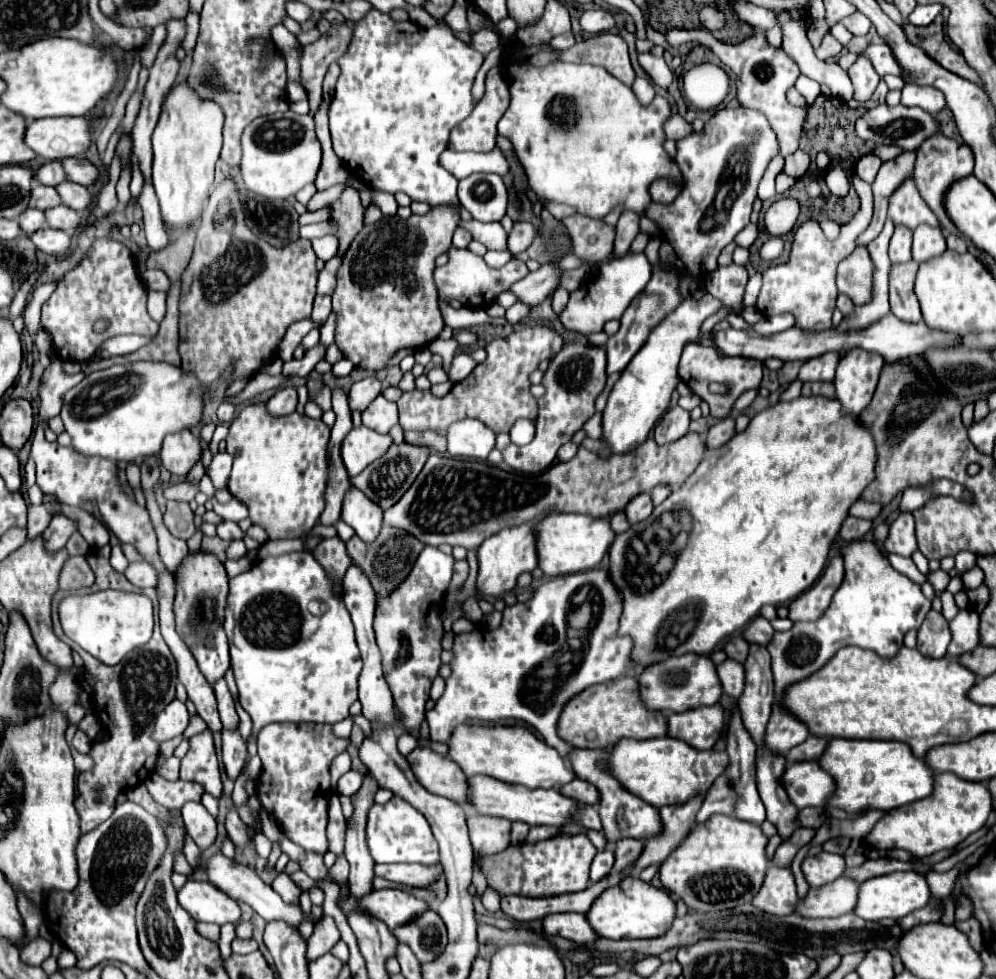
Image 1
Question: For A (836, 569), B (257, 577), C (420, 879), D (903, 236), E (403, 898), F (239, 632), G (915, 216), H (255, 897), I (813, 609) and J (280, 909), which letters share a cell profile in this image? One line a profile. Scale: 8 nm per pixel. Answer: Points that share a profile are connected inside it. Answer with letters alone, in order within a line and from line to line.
A I
B F
C
D
E
G
H J

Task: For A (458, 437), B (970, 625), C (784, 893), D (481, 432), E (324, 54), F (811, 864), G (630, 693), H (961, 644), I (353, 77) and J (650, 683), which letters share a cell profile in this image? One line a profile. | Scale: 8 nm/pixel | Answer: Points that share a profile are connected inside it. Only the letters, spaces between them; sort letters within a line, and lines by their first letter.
A D
B H
C
E
F
G
I
J

